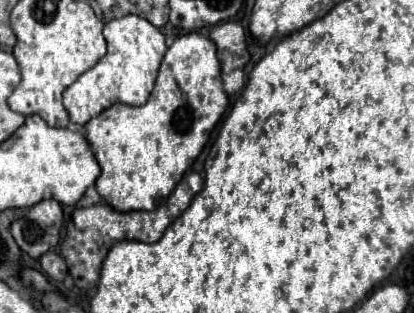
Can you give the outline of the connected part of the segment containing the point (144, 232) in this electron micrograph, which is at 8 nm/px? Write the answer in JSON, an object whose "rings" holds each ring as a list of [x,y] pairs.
{"rings":[[[188,171],[182,179],[182,183],[178,183],[178,187],[174,189],[174,193],[170,193],[166,205],[154,209],[154,211],[128,211],[128,213],[118,213],[114,211],[110,205],[106,203],[98,203],[92,207],[82,207],[76,209],[72,213],[72,219],[68,221],[66,227],[66,239],[60,243],[60,253],[68,265],[68,271],[74,279],[74,283],[80,289],[94,289],[100,281],[100,269],[102,269],[102,261],[106,259],[108,251],[114,247],[114,243],[118,241],[142,241],[142,243],[156,243],[166,227],[190,205],[192,197],[202,189],[202,177],[194,171]]]}

